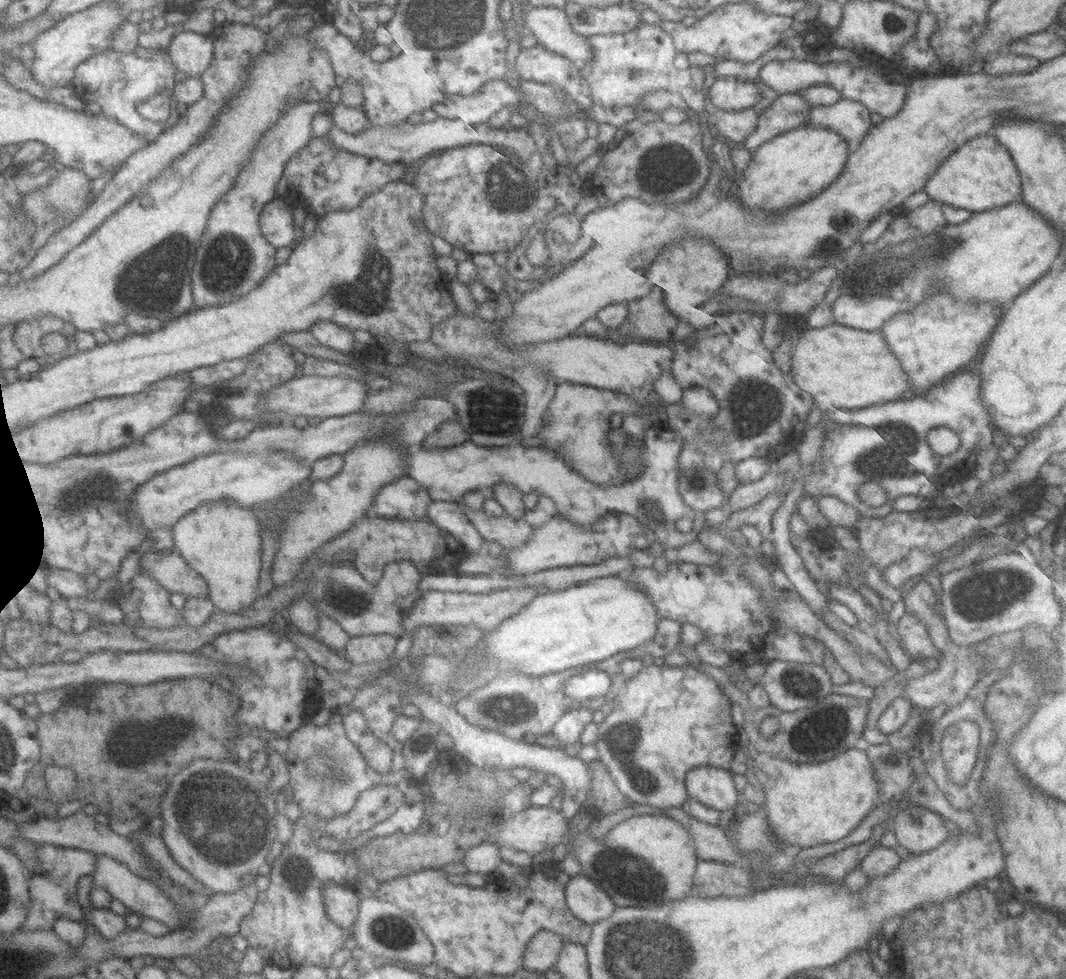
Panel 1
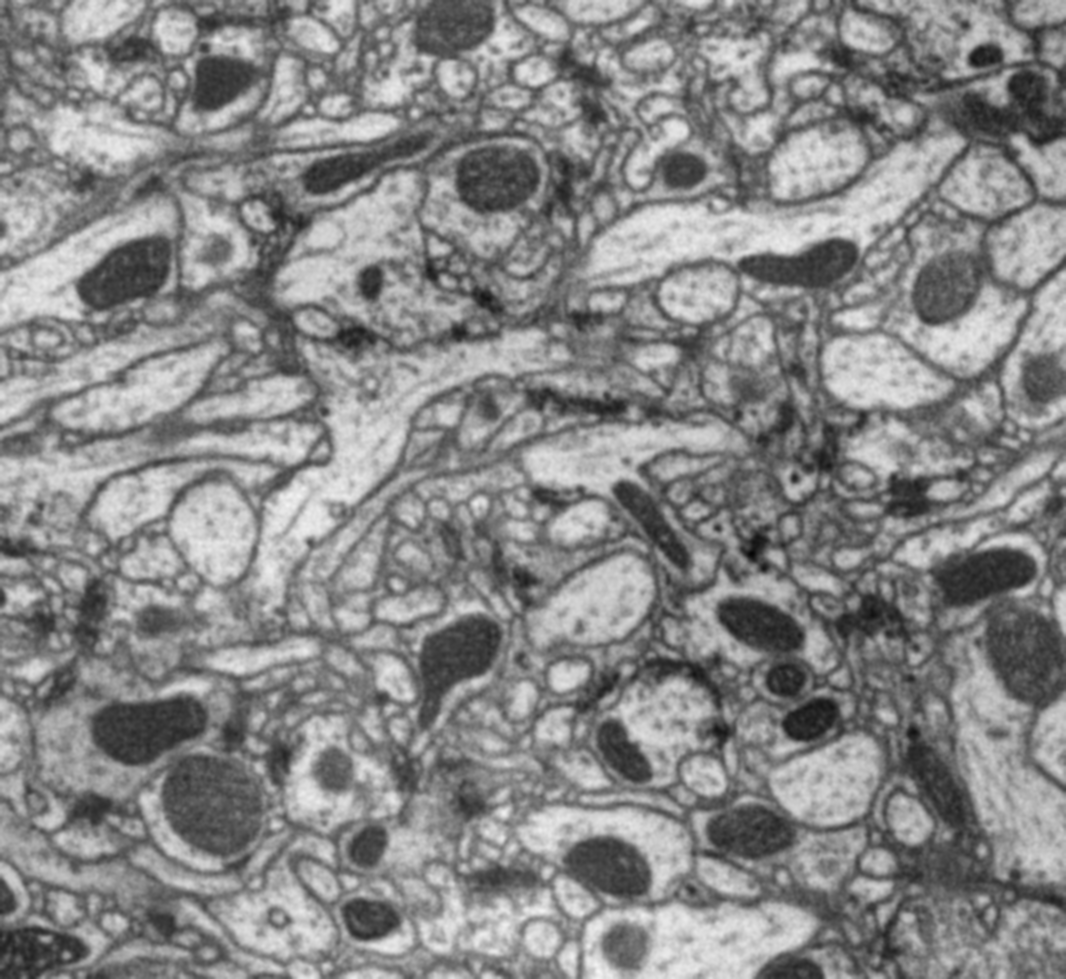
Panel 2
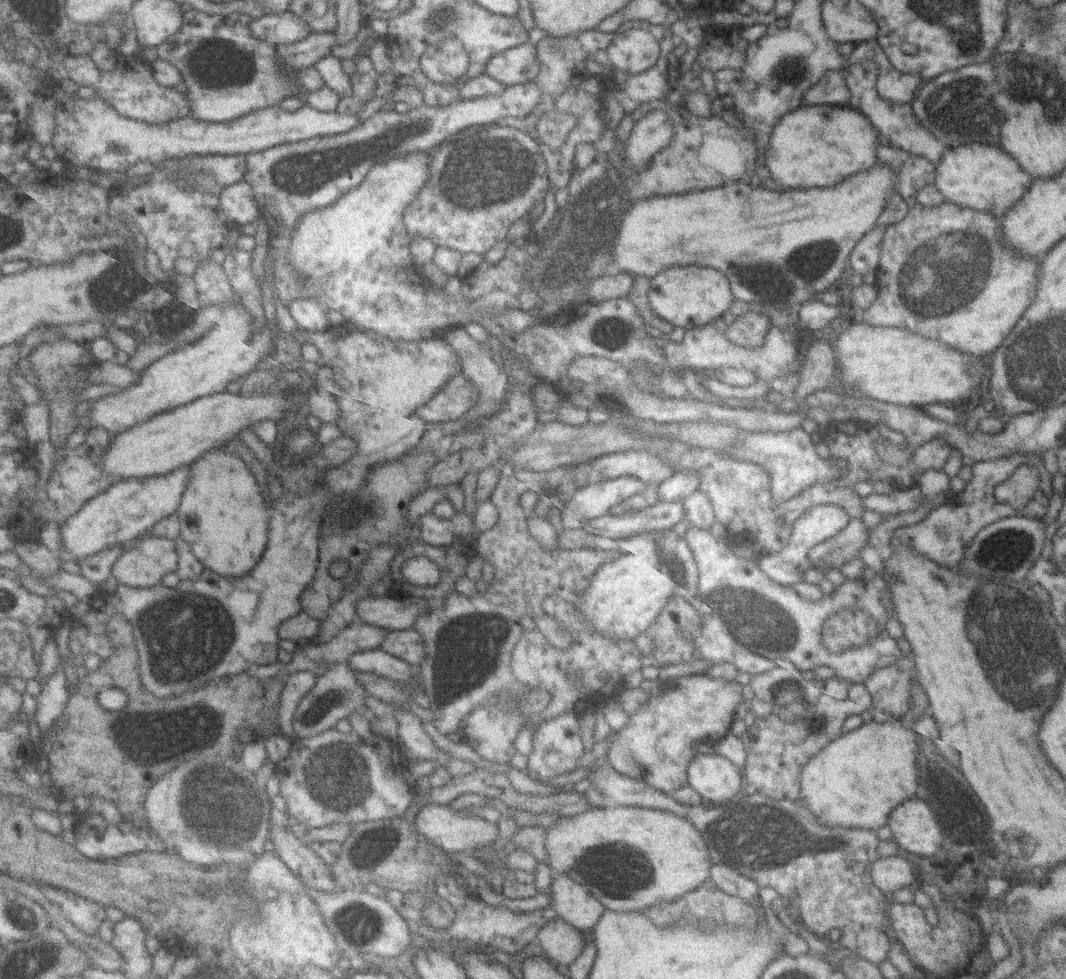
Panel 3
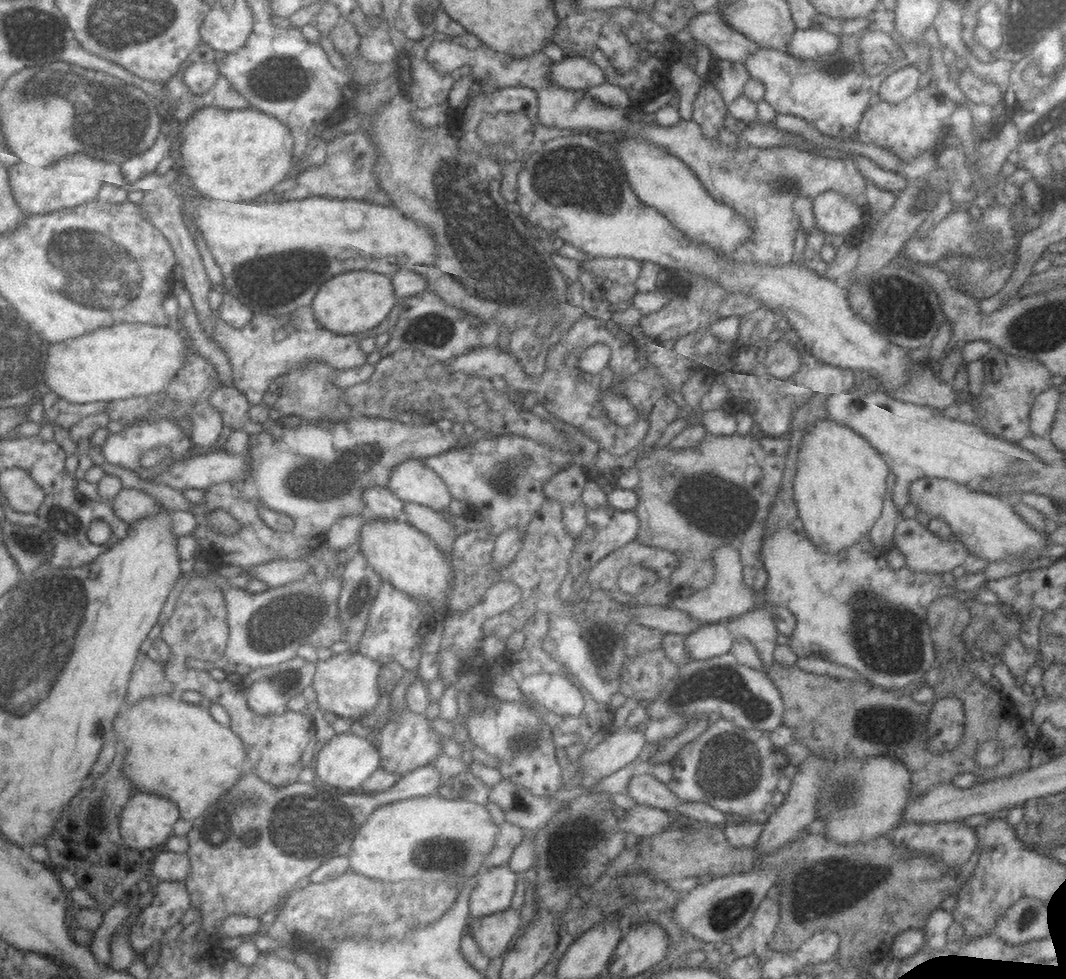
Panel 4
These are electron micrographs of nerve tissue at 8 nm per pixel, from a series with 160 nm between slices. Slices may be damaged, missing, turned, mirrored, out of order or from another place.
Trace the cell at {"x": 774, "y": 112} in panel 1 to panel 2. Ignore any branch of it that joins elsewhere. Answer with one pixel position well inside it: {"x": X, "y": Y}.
{"x": 807, "y": 112}

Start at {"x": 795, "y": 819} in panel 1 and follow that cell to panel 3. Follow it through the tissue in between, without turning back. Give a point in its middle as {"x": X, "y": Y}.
{"x": 857, "y": 782}

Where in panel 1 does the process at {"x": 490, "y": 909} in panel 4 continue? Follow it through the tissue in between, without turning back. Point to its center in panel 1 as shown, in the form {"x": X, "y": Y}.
{"x": 585, "y": 900}

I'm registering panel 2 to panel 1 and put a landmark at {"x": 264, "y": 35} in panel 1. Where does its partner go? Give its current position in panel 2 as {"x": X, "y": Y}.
{"x": 255, "y": 27}

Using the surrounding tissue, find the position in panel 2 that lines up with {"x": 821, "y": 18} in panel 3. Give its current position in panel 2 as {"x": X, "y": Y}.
{"x": 831, "y": 24}

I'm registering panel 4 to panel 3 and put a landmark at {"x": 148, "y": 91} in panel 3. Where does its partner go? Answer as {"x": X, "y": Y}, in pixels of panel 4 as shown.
{"x": 919, "y": 101}

